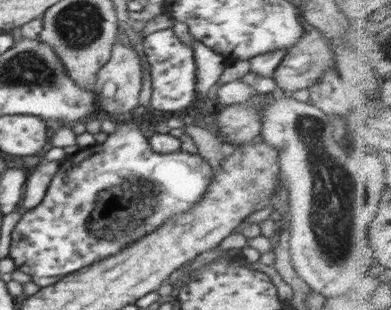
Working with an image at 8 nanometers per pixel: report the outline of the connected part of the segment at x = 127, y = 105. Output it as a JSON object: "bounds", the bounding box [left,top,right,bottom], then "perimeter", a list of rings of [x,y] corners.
{"bounds":[93,39,142,115],"perimeter":[[[117,39],[111,49],[111,58],[97,73],[97,80],[93,84],[93,93],[98,98],[98,105],[102,114],[120,115],[129,113],[141,104],[139,103],[142,89],[142,66],[134,47],[127,47]]]}

